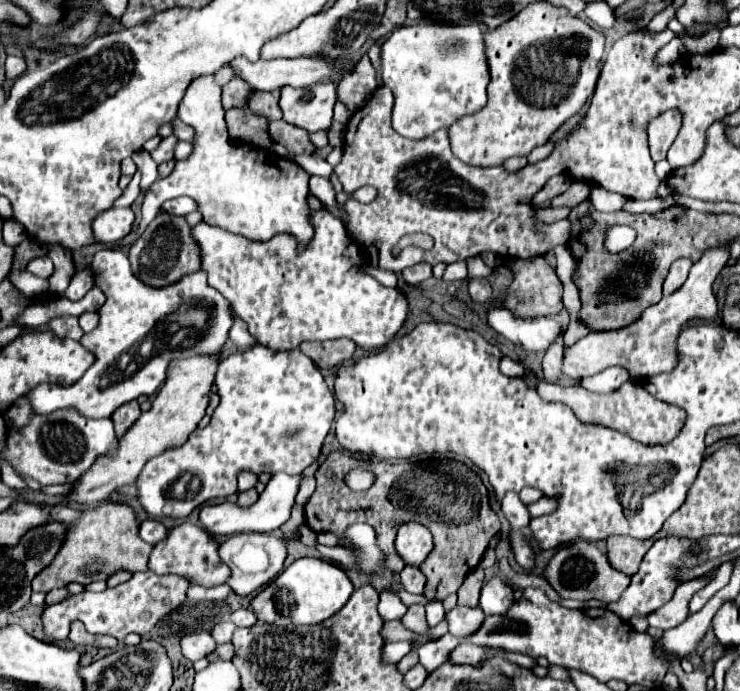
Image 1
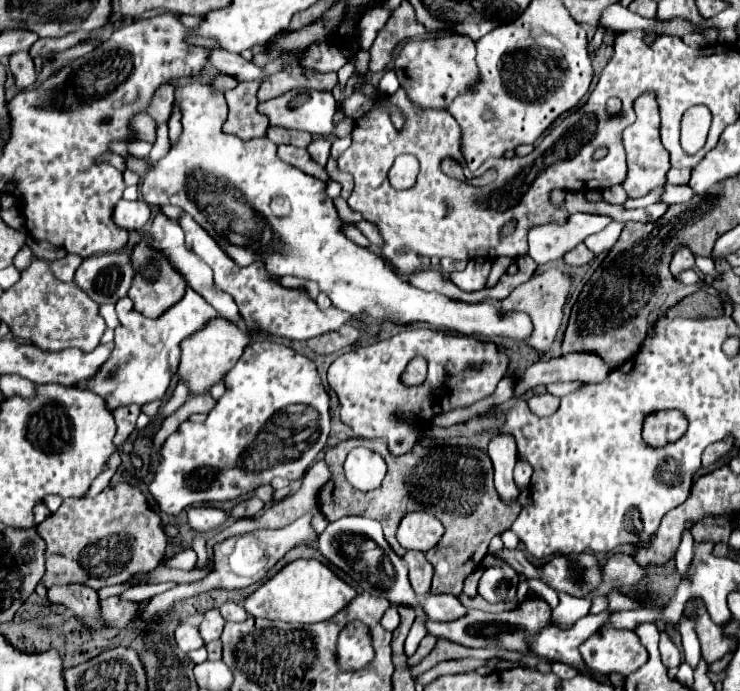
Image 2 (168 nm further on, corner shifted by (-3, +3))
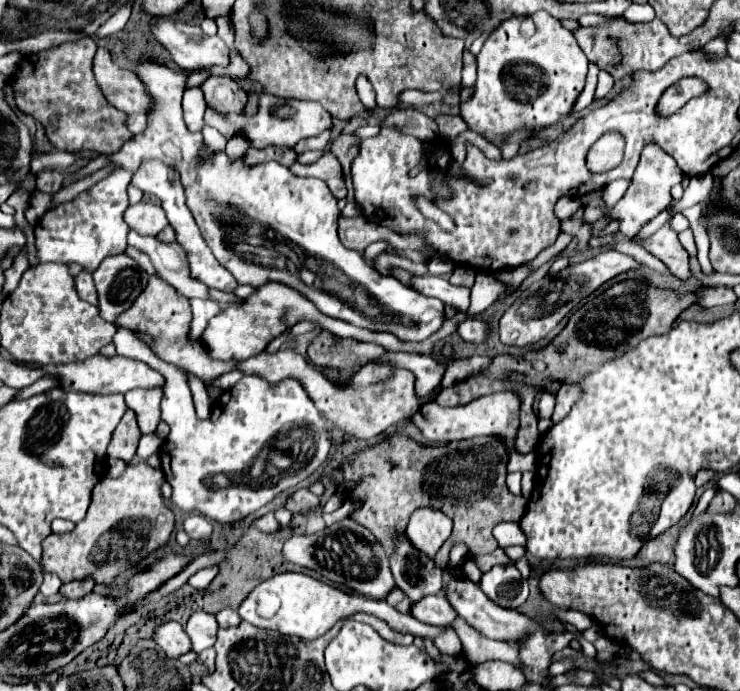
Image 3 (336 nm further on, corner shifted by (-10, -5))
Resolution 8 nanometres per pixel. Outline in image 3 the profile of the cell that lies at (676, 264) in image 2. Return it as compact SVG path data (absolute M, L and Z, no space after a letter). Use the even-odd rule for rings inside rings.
M664 224L654 236L650 236L648 240L642 242L642 246L654 254L656 258L660 258L674 276L678 278L688 278L690 276L690 266L688 266L688 252L684 250L684 246L678 240L678 234Z

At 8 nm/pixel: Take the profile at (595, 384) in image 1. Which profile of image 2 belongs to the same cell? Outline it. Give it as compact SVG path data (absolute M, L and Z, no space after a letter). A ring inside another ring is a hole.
M571 382L571 384L549 384L549 386L545 386L545 390L547 390L547 394L553 394L553 396L561 398L561 396L577 390L579 386L581 386L579 382Z

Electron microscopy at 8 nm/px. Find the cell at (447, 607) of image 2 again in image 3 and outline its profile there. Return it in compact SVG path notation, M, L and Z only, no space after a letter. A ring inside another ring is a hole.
M444 594L422 598L420 602L412 604L412 616L424 624L432 626L452 626L452 622L458 618L452 610L452 604L448 604L448 598Z

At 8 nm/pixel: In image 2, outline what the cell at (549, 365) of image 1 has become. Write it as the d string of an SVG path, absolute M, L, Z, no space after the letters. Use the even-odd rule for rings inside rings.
M545 268L543 272L533 276L529 282L517 286L507 298L501 300L501 310L505 314L509 314L509 312L525 312L531 318L533 332L525 340L527 346L531 346L531 348L549 348L553 344L555 334L557 334L559 326L561 326L563 306L567 302L569 288L571 288L571 276L569 274L561 272L559 268Z

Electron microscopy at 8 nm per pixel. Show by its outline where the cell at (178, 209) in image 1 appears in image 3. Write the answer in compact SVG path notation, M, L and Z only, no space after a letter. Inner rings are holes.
M130 232L128 246L148 254L158 276L174 286L178 294L190 300L210 298L210 286L204 286L204 282L196 282L196 278L188 274L188 260L184 258L184 250L180 250L178 242L164 244L156 236L140 236L136 232Z

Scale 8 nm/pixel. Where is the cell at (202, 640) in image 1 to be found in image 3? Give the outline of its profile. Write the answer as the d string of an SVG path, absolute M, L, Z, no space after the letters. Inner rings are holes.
M166 622L156 628L154 640L160 644L168 658L178 658L192 650L192 642L188 642L188 634L184 634L182 624Z

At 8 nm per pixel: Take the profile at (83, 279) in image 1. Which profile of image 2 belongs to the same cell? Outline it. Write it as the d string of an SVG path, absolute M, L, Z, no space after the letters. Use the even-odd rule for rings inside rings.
M107 252L107 254L95 254L89 256L81 262L81 266L77 268L75 274L75 282L77 286L81 286L81 290L85 290L97 304L115 304L119 298L125 298L131 282L133 282L135 270L129 258L129 252Z

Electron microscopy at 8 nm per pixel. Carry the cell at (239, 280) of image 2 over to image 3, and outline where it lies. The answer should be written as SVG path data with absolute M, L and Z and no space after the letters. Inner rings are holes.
M146 160L140 170L134 174L131 184L140 188L142 192L148 192L148 194L154 194L160 202L162 202L162 208L168 216L168 222L170 226L176 230L176 240L182 244L182 248L186 250L188 254L188 262L190 262L190 270L192 270L192 276L202 280L204 284L216 288L216 290L222 290L222 292L232 292L238 288L236 284L236 278L232 278L232 274L228 274L228 270L224 270L224 266L220 266L220 262L216 262L214 254L208 250L208 244L204 242L198 226L196 226L196 220L192 218L192 212L188 210L186 206L186 200L184 200L184 188L180 184L180 176L174 168L158 162L158 160Z

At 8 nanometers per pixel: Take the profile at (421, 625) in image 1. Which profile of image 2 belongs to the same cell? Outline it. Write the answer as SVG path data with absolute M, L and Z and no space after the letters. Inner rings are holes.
M345 516L335 522L329 522L327 528L317 538L317 550L339 570L351 576L363 590L373 594L385 594L389 602L409 602L411 606L417 604L413 588L407 580L407 566L401 558L391 550L391 546L383 538L381 524L377 520L365 516Z

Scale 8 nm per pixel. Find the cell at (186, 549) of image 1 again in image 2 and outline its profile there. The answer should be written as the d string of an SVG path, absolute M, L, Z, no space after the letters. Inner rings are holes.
M187 548L187 550L181 550L179 554L175 554L173 558L165 560L163 564L165 564L165 566L169 566L169 568L179 568L179 570L193 570L193 562L195 562L195 560L197 560L195 552L193 552L191 548Z

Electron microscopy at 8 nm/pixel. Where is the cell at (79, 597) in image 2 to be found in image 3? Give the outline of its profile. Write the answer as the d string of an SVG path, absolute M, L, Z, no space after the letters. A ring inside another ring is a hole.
M86 578L86 580L76 580L76 582L68 582L60 586L60 596L68 598L68 600L80 600L84 598L84 594L90 594L94 590L94 580Z

